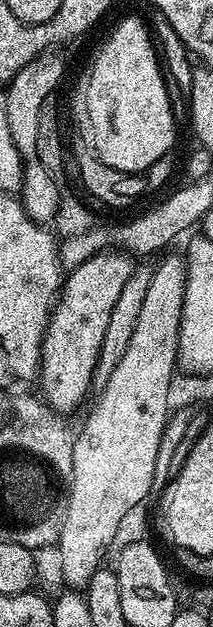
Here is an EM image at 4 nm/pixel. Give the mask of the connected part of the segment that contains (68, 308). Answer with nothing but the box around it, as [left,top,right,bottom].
[39,249,134,413]

